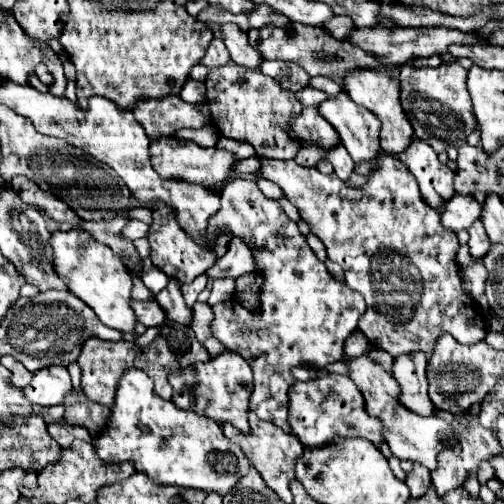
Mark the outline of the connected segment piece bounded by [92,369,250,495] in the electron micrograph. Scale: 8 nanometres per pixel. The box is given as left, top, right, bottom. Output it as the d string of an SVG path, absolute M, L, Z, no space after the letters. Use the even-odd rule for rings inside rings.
M128 369L122 375L110 419L92 439L96 453L108 463L132 459L136 471L160 485L180 485L226 495L238 479L248 473L250 463L244 451L224 437L216 421L196 415L194 411L178 409L172 401L154 395L150 385L152 379L140 369Z

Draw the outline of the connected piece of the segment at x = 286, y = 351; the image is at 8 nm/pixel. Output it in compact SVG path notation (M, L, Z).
M236 177L232 179L220 193L222 207L216 215L210 219L210 229L216 227L228 227L234 237L242 237L254 253L256 267L264 273L266 283L262 289L262 305L260 311L248 311L240 305L236 297L214 305L214 321L212 321L212 335L228 349L236 351L240 357L246 359L246 363L252 367L254 373L254 389L250 395L250 411L254 411L260 419L272 421L284 431L290 433L288 427L288 389L294 383L294 377L290 373L290 367L312 363L318 367L324 367L328 363L334 363L342 359L344 341L346 337L356 329L360 315L366 309L364 297L360 293L354 293L346 283L336 281L326 265L314 255L314 251L308 247L306 237L298 231L298 225L288 219L288 215L282 211L280 203L274 199L268 199L258 189L256 181Z

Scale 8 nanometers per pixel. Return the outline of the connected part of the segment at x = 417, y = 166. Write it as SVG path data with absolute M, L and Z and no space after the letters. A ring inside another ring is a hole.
M412 135L412 143L398 155L398 159L412 171L420 185L420 193L430 207L438 209L452 197L454 171L438 161L436 151L432 151L428 143L420 143L420 139Z

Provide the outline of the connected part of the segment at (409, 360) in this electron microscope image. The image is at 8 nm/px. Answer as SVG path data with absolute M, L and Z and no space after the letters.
M400 355L394 359L392 375L400 383L400 403L418 415L434 415L434 405L428 399L426 355Z

